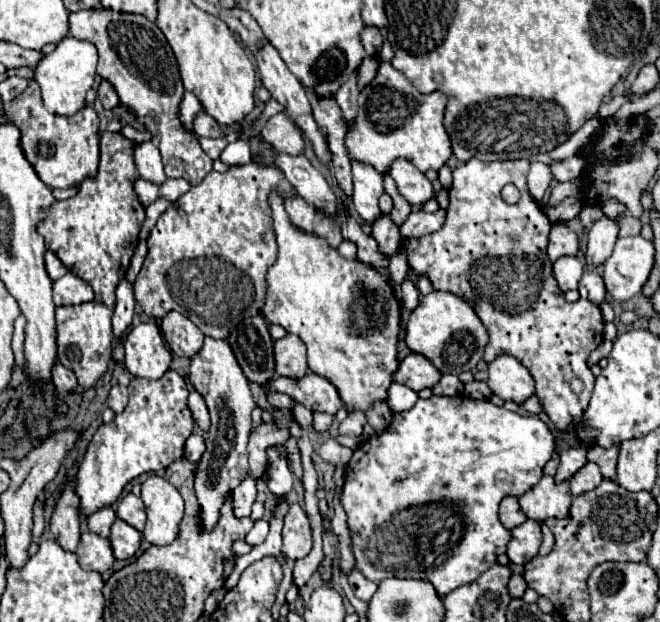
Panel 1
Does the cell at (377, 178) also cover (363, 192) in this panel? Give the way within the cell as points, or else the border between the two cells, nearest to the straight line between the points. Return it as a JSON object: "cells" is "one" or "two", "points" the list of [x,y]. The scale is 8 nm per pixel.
{"cells":"one","points":[[370,186]]}

